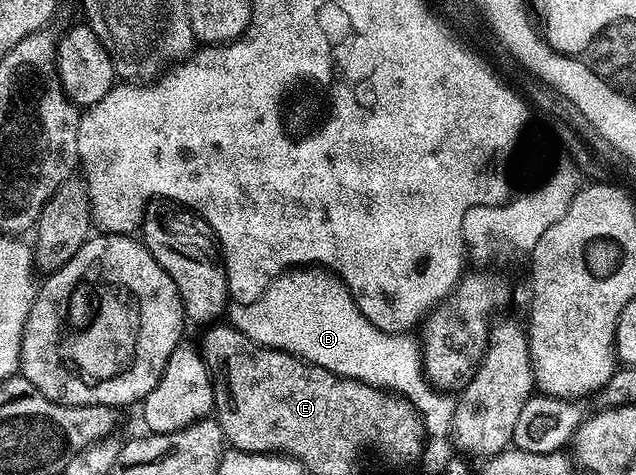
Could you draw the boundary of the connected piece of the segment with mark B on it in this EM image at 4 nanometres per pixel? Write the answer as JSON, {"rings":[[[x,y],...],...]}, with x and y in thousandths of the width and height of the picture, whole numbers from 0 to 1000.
{"rings":[[[465,560],[443,573],[415,611],[410,627],[404,627],[404,636],[369,640],[362,651],[362,665],[362,688],[410,728],[432,733],[437,741],[453,741],[456,749],[469,749],[486,766],[505,771],[524,787],[546,794],[547,800],[566,800],[638,834],[665,878],[673,920],[701,920],[708,912],[715,869],[715,842],[708,832],[679,817],[671,794],[665,789],[665,756],[654,709],[646,703],[607,699],[586,686],[586,678],[580,678],[580,669],[568,661],[561,636],[552,625],[552,613],[525,573],[506,560]]]}

